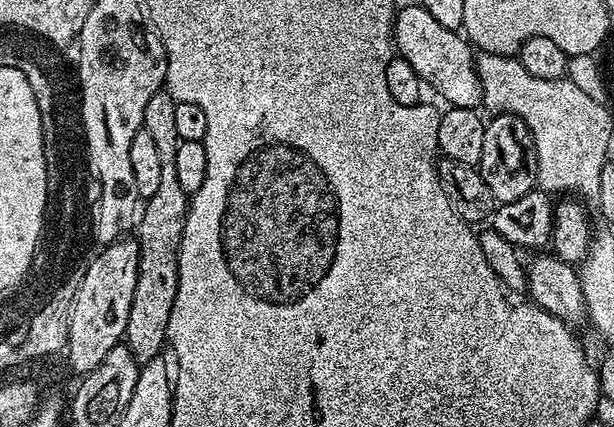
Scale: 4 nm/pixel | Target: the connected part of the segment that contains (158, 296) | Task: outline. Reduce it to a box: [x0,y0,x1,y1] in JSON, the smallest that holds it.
[123,91,190,367]

